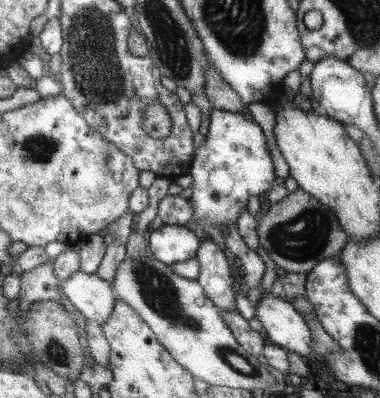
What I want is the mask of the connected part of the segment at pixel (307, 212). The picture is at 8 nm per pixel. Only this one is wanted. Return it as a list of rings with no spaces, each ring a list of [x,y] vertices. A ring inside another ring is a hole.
[[[300,187],[288,193],[277,203],[270,204],[266,212],[255,219],[255,224],[259,252],[265,259],[270,259],[286,273],[307,273],[320,260],[338,256],[347,244],[346,233],[339,227],[339,222],[331,210],[320,204],[313,196],[306,194],[306,191]]]

